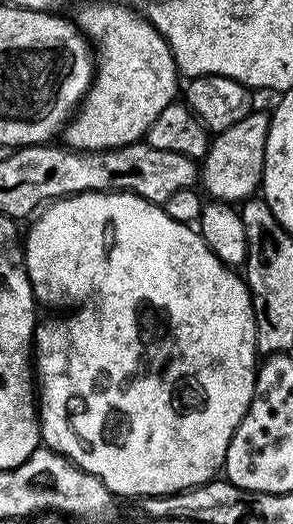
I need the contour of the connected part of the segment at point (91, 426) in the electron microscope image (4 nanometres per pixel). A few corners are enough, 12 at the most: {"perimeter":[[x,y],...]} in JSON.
{"perimeter":[[135,193],[24,233],[45,448],[115,498],[215,480],[250,288]]}

